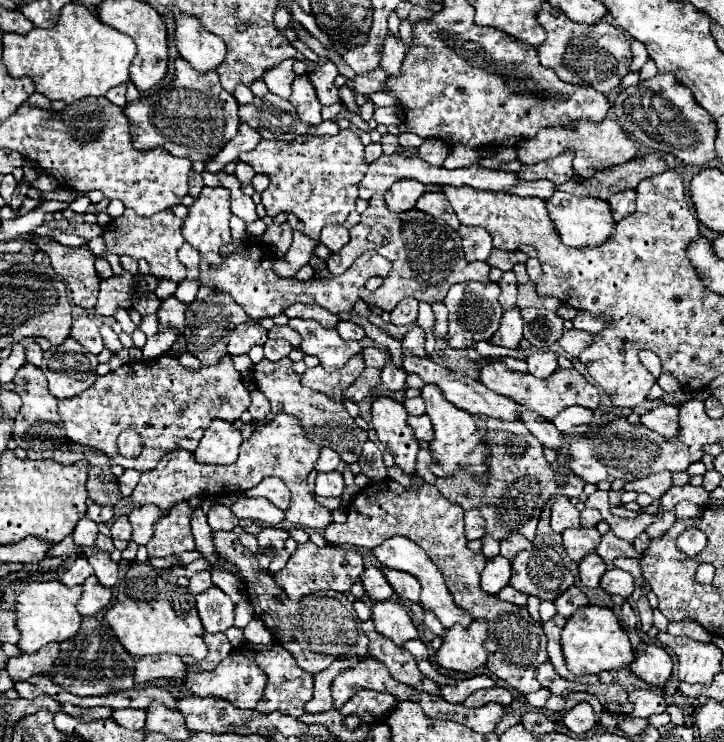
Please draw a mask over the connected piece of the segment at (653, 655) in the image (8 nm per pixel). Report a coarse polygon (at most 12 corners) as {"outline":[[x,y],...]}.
{"outline":[[662,647],[636,651],[630,671],[654,687],[672,673],[672,659]]}

